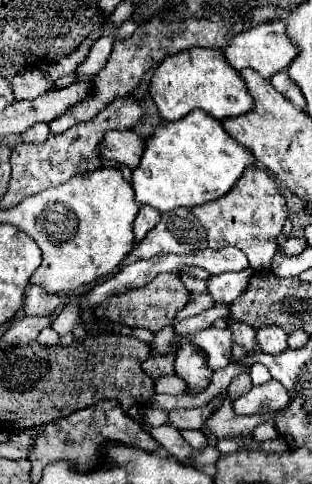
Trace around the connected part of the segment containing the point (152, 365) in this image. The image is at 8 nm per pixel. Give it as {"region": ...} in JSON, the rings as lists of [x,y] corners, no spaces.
{"region":[[[175,347],[167,355],[157,355],[151,351],[149,359],[145,361],[145,373],[149,373],[153,379],[163,377],[163,375],[173,375],[175,373],[173,361],[175,361]]]}

